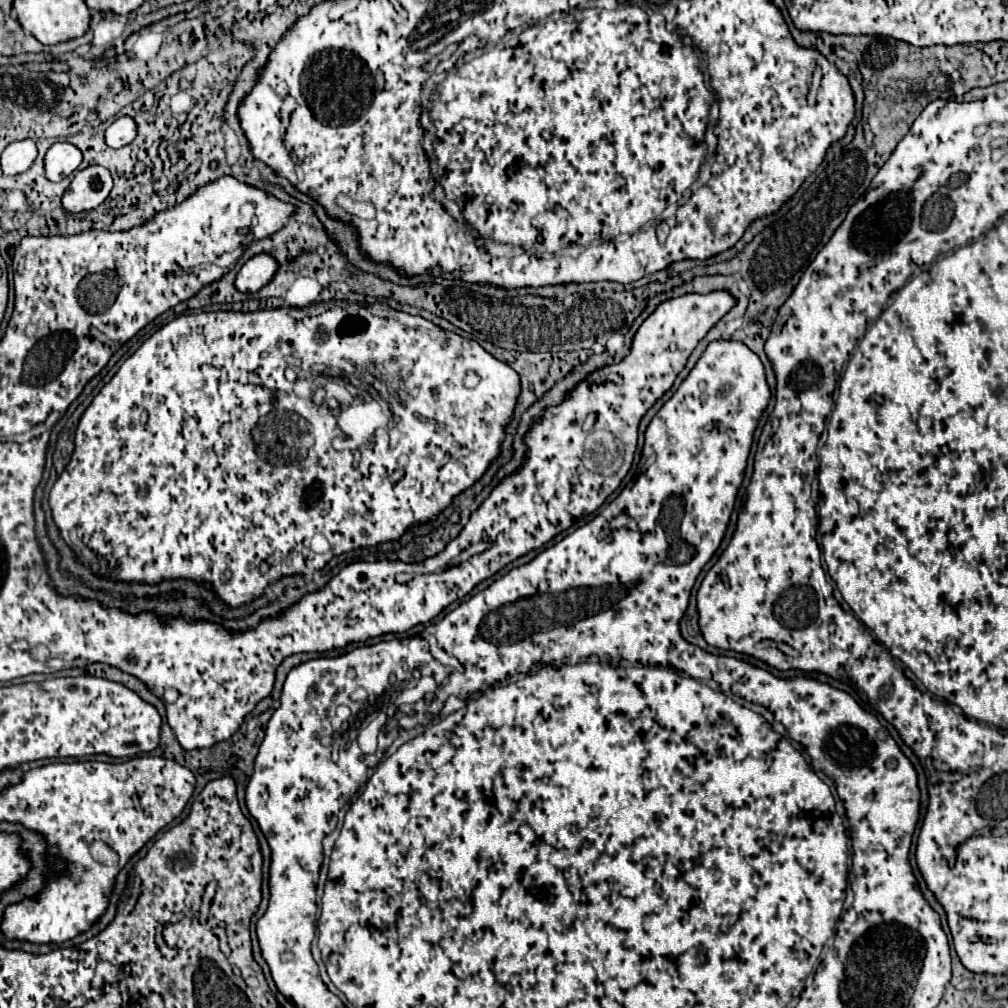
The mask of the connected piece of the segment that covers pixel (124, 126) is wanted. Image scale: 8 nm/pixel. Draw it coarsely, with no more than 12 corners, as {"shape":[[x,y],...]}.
{"shape":[[119,117],[107,127],[105,141],[113,149],[137,137],[131,117]]}

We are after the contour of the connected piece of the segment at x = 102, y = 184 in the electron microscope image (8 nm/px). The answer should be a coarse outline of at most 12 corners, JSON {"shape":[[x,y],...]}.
{"shape":[[93,165],[77,171],[63,195],[71,213],[101,205],[111,173]]}

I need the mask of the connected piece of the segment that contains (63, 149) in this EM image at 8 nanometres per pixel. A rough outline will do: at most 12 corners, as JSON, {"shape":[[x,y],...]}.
{"shape":[[65,141],[45,155],[49,181],[63,181],[83,161]]}

